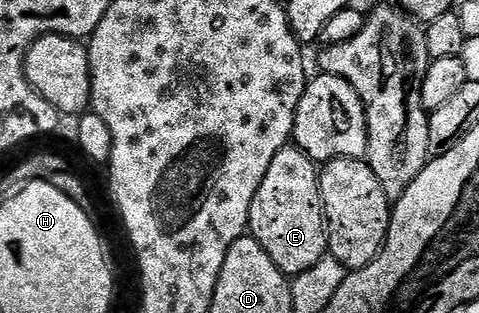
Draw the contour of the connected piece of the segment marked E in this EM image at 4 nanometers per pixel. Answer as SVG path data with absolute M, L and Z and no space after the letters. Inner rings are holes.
M288 143L273 155L257 195L253 195L253 207L249 207L250 236L265 247L269 259L288 279L294 279L309 271L328 252L327 219L323 216L323 196L319 190L321 169L316 162L299 150L298 145Z

